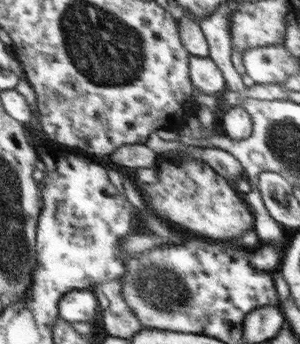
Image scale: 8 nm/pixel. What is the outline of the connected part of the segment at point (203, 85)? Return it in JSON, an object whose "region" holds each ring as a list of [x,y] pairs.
{"region":[[[190,56],[190,76],[193,78],[193,85],[200,93],[214,96],[223,92],[225,78],[219,65],[211,58]]]}

